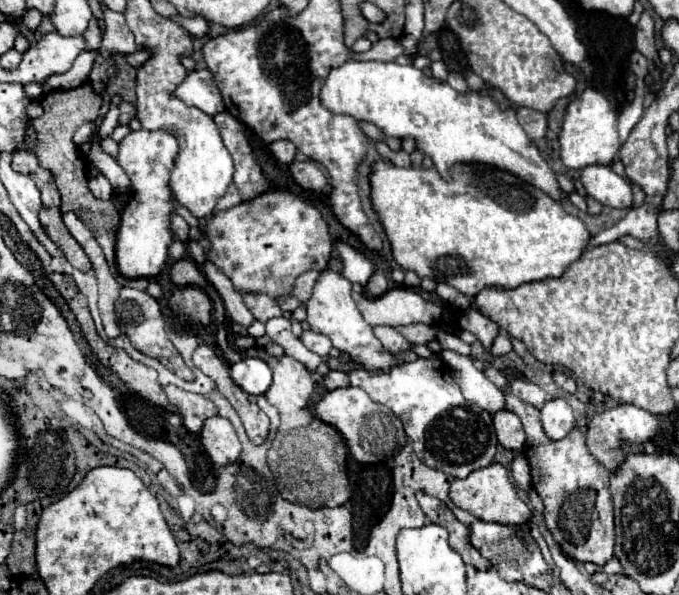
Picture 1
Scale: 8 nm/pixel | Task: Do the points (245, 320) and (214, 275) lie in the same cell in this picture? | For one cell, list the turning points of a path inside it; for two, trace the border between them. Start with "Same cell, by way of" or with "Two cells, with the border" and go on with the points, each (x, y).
Same cell, by way of (232, 298)

